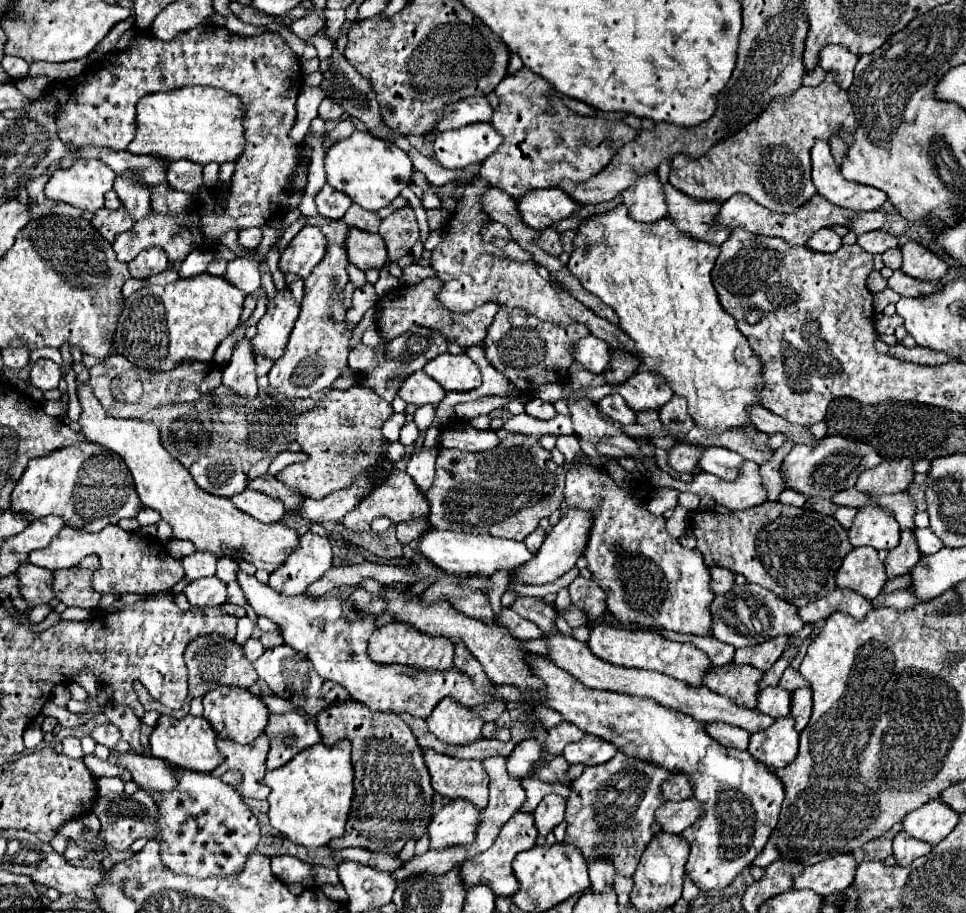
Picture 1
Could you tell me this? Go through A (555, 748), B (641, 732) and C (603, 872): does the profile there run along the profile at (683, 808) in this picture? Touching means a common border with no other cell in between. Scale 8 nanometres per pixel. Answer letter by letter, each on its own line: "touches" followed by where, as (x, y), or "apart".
A: apart
B: touches (698, 816)
C: apart

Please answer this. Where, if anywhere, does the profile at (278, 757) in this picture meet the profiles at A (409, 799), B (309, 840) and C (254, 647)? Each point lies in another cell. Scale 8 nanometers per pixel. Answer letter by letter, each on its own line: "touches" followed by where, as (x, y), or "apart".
A: touches (318, 730)
B: touches (294, 756)
C: apart

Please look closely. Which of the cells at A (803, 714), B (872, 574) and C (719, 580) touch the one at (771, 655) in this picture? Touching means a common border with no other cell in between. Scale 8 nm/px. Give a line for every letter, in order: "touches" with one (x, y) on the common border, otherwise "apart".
A: apart
B: apart
C: apart

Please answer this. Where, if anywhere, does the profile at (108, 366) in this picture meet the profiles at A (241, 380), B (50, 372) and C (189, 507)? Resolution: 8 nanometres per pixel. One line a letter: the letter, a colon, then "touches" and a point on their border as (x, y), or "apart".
A: touches (221, 375)
B: apart
C: touches (105, 409)

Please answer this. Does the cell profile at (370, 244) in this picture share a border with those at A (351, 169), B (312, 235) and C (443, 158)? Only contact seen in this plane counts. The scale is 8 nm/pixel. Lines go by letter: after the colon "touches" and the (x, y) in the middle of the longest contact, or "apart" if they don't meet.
A: apart
B: apart
C: apart

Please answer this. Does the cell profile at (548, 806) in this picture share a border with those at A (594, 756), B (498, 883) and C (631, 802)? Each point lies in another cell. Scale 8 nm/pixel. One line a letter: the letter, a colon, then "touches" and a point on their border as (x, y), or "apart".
A: apart
B: touches (534, 824)
C: touches (565, 809)

